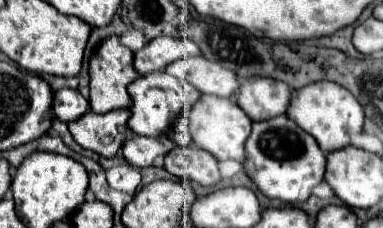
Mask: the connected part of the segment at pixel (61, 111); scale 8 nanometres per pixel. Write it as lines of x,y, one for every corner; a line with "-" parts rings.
61,88
53,94
53,112
63,122
73,122
89,110
89,102
71,88

